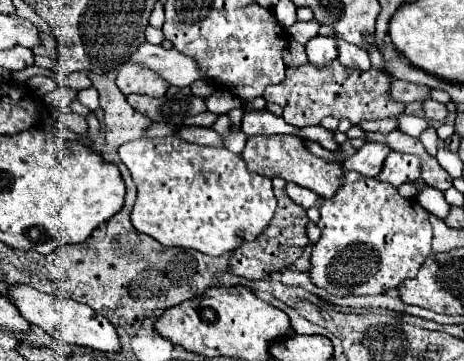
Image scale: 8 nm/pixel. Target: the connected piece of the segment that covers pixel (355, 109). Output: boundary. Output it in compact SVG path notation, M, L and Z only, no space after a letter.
M333 61L331 67L315 67L305 63L301 67L287 67L287 77L279 85L269 85L263 93L267 103L277 103L283 107L283 119L295 127L319 125L327 115L335 119L349 119L353 125L359 121L375 121L385 117L395 117L403 113L403 103L395 103L387 97L391 75L369 69L359 71L355 67L343 67L339 61Z

